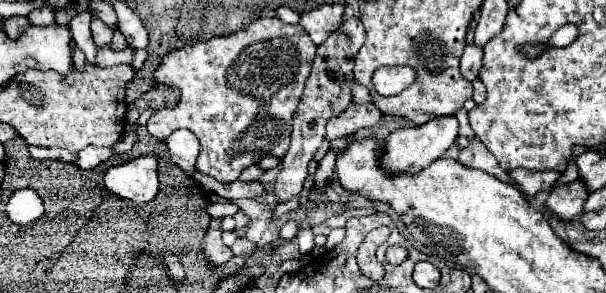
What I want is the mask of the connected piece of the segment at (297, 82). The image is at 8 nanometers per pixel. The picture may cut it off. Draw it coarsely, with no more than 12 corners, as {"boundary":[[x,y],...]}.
{"boundary":[[277,17],[171,49],[147,131],[235,181],[283,157],[315,49]]}

